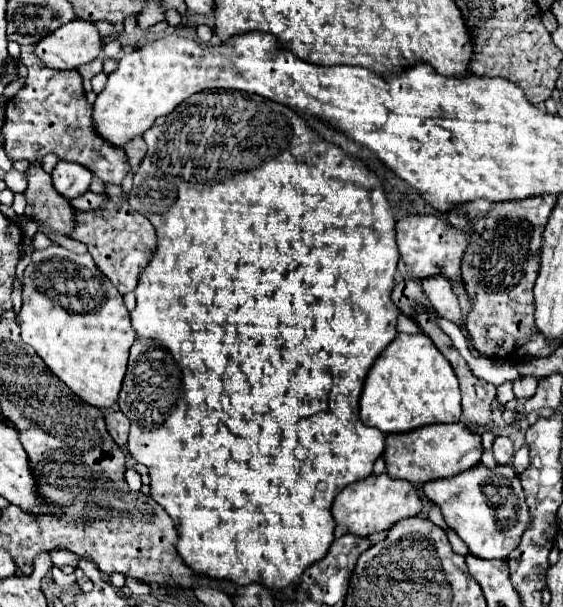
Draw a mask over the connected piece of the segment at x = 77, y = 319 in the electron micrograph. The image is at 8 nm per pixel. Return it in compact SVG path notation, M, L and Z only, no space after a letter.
M50 245L42 251L34 249L30 265L26 267L18 325L22 331L22 341L30 345L50 367L50 371L54 371L54 375L64 381L82 401L98 409L106 409L116 403L126 373L128 351L136 339L136 333L130 325L130 313L122 301L122 295L96 267L90 253L78 255L60 245Z

